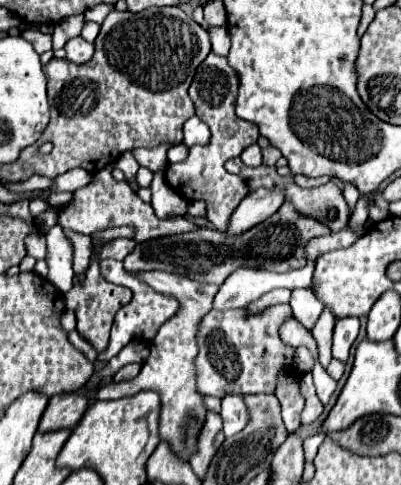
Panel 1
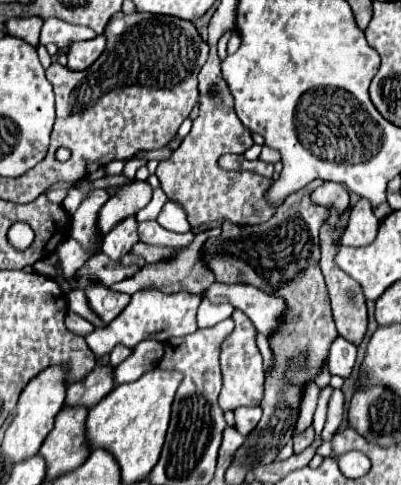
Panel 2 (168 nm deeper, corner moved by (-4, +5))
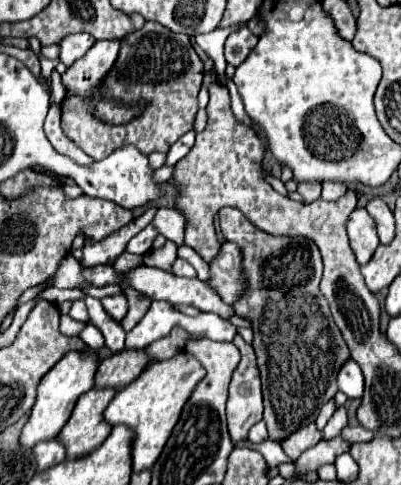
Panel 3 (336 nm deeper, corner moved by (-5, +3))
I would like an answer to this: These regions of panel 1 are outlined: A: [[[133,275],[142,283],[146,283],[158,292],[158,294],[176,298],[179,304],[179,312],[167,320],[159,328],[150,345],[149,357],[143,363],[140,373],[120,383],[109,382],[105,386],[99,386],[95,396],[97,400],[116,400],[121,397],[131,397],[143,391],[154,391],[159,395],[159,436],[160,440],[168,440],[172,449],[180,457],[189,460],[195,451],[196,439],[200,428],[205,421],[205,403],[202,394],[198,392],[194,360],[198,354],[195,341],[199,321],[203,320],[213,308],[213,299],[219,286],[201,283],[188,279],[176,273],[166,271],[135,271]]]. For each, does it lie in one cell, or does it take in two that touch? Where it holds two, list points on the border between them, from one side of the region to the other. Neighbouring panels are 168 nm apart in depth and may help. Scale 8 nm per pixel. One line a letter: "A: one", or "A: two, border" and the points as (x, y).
A: one

